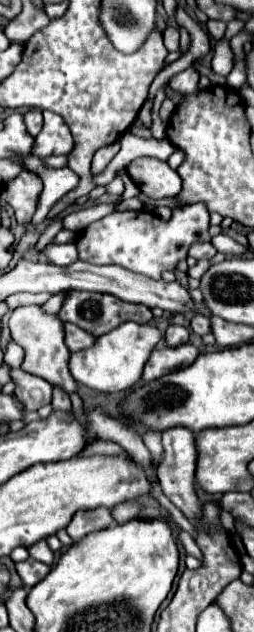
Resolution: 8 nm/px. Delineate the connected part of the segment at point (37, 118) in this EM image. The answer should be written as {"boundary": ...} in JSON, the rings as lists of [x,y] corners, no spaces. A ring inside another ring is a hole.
{"boundary":[[[30,109],[30,111],[24,115],[24,123],[26,123],[26,127],[28,127],[28,133],[30,133],[32,137],[36,137],[36,135],[40,133],[40,129],[42,129],[42,111]]]}

